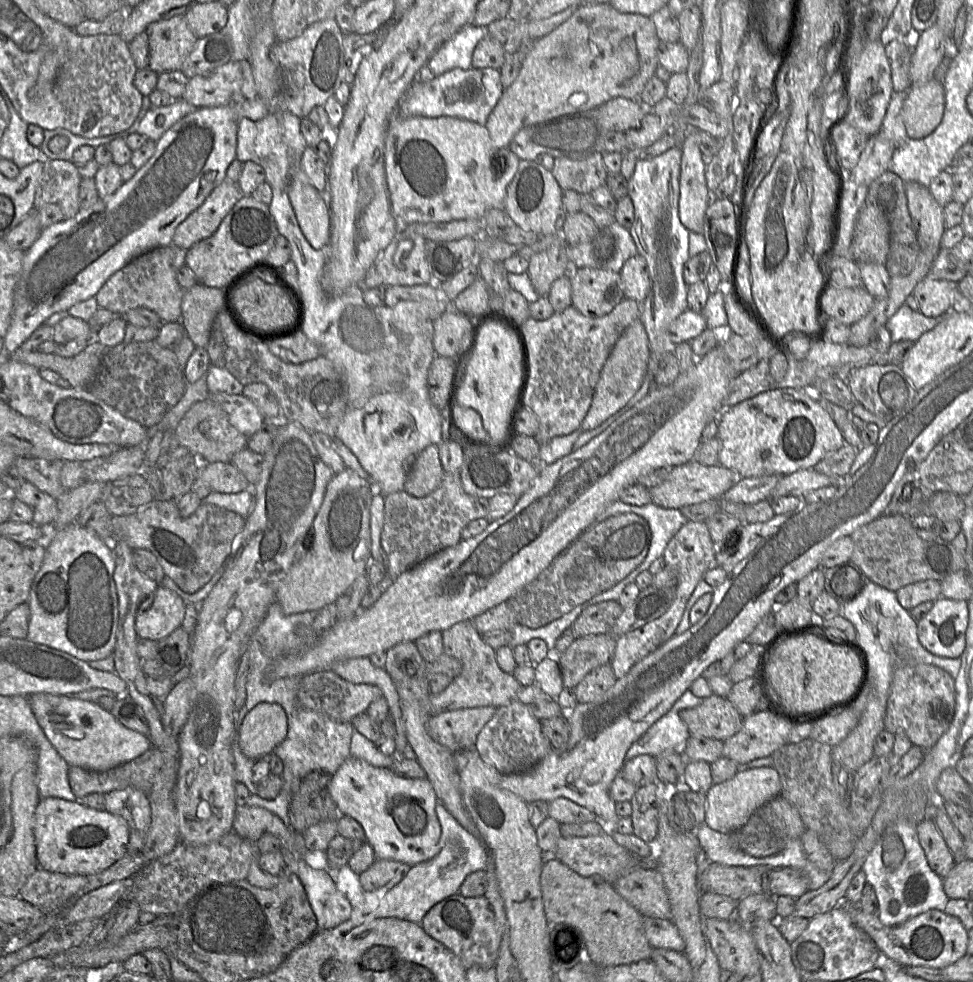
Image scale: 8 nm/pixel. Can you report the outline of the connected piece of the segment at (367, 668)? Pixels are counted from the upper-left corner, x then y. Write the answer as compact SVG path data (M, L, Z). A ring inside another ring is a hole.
M369 657L338 661L333 664L331 670L353 684L371 684L380 688L388 703L390 714L395 720L401 720L402 712L395 684L387 671L374 666Z

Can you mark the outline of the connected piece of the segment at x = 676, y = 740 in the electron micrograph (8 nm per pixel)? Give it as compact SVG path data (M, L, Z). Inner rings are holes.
M687 689L671 709L631 745L626 753L626 761L643 754L657 756L666 750L680 750L690 736L680 712L697 706L701 701Z

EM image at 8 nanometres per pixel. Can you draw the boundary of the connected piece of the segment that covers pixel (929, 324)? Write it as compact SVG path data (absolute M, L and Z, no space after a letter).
M905 303L888 319L886 327L891 340L916 342L924 333L933 329L943 317L926 317L919 311L912 311Z

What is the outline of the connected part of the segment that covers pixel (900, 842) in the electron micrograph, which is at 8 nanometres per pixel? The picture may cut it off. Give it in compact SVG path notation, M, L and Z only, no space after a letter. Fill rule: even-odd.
M897 819L886 826L868 854L862 870L879 903L878 919L885 926L896 926L929 910L944 911L949 900L941 878L929 866L917 837L916 826L908 819Z

